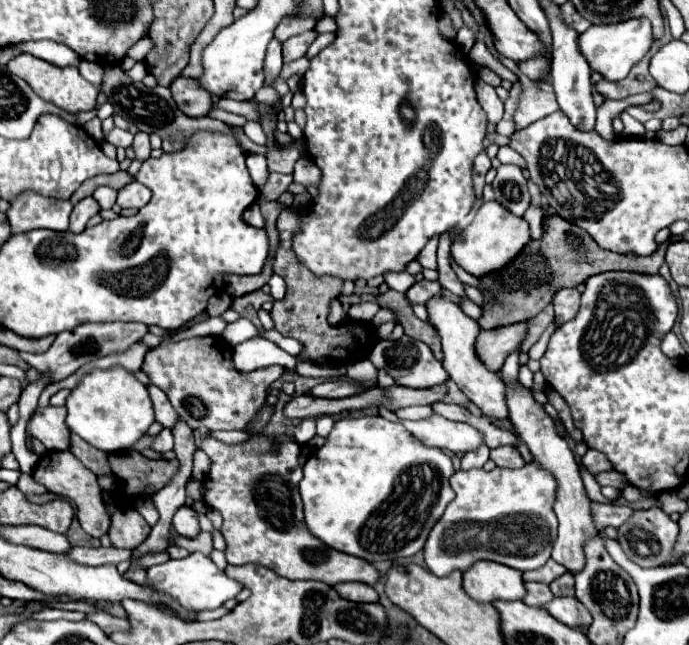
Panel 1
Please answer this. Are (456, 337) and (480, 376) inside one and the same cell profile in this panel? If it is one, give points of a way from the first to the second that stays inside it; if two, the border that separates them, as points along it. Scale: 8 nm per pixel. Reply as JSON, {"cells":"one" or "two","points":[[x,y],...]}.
{"cells":"one","points":[[465,370]]}

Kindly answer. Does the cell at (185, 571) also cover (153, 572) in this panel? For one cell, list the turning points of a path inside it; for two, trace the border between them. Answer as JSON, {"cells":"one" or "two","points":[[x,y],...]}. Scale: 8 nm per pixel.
{"cells":"one","points":[[169,570]]}

